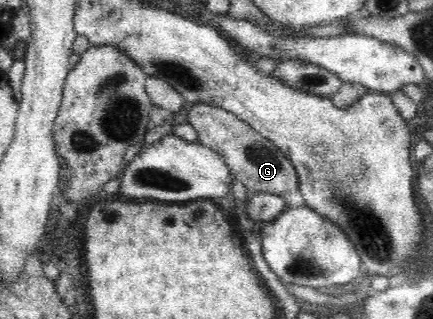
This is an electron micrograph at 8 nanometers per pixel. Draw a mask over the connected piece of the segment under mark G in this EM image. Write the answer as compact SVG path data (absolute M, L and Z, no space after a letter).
M197 103L185 110L187 121L197 131L197 139L216 151L228 164L234 179L241 181L248 194L264 193L284 196L299 189L299 178L293 163L269 139L231 111L210 104Z

